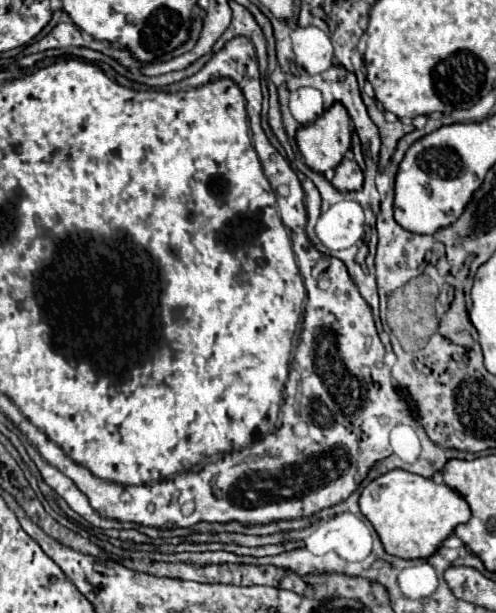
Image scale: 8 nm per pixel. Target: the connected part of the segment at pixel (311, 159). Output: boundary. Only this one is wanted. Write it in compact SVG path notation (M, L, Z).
M335 104L333 108L325 110L313 124L301 126L297 130L297 144L299 144L299 150L303 154L305 164L313 172L325 174L325 172L337 168L351 148L351 126L349 126L347 110L341 104Z

